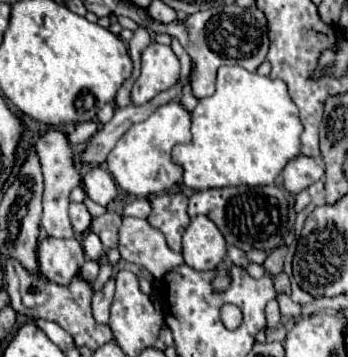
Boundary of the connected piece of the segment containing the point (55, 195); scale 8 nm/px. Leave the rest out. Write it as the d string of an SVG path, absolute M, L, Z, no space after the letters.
M50 127L42 133L42 137L36 141L36 151L38 151L42 173L44 173L44 201L42 201L44 211L42 211L40 225L50 237L70 239L70 237L74 237L74 229L72 229L72 223L68 217L70 193L74 187L78 187L82 183L80 169L76 167L76 155L68 143L68 135L64 131L60 131L58 127Z

